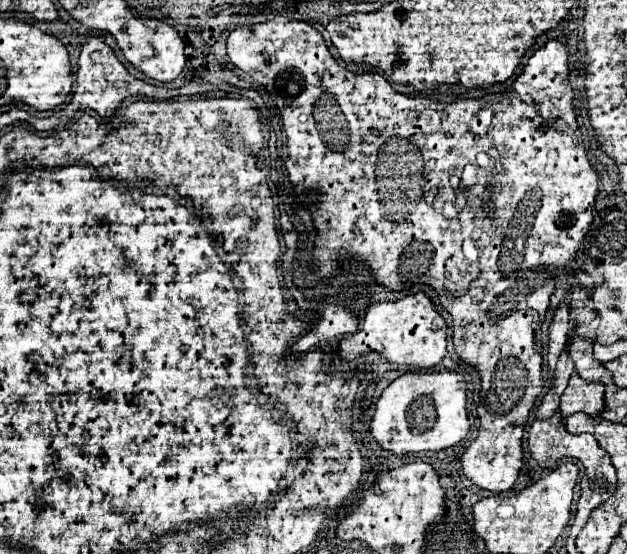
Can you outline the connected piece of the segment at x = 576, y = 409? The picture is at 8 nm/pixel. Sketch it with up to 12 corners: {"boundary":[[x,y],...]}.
{"boundary":[[572,375],[560,401],[562,417],[600,415],[604,385]]}

